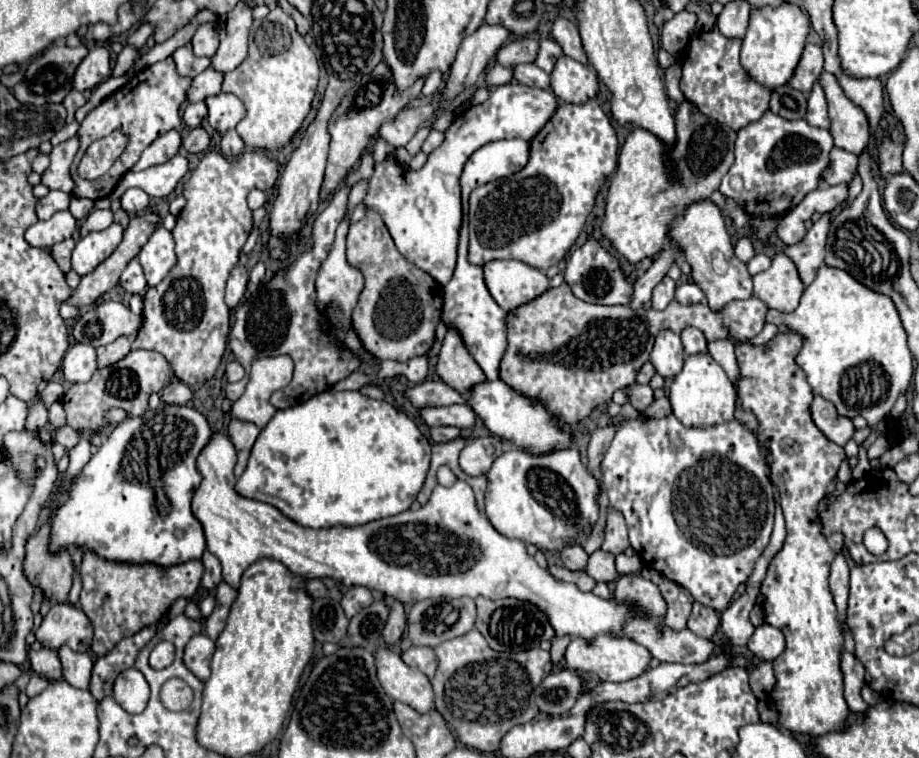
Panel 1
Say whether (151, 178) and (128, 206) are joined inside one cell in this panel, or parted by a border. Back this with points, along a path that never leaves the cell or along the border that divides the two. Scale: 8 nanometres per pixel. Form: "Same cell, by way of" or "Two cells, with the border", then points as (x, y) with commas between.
Two cells, with the border (121, 199), (121, 196), (127, 190), (129, 190), (130, 187), (141, 188), (141, 190), (147, 192), (147, 194), (149, 194), (149, 196), (152, 199)

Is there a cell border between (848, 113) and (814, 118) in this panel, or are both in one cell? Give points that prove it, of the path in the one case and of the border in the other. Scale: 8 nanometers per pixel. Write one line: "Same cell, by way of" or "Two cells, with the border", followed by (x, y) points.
Two cells, with the border (818, 83), (818, 85), (821, 85), (822, 89), (825, 91), (825, 98), (828, 104), (828, 117), (830, 120), (830, 126), (828, 127), (828, 129)

